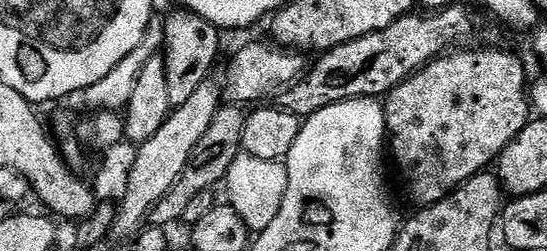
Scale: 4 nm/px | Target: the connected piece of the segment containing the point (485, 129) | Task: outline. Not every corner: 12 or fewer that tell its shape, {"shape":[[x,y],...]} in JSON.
{"shape":[[461,48],[384,99],[391,158],[434,206],[531,121],[525,66]]}

